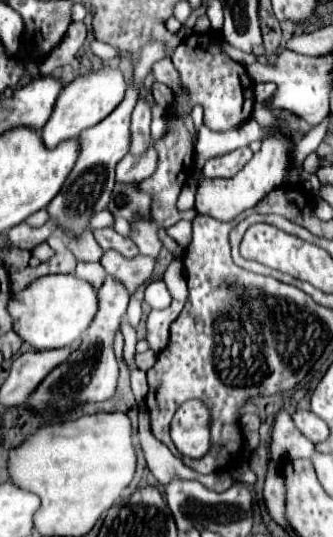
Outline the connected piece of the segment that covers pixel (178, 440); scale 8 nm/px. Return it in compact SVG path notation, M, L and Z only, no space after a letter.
M189 400L177 409L171 421L171 439L181 455L197 459L209 451L209 423L209 409L201 400Z

